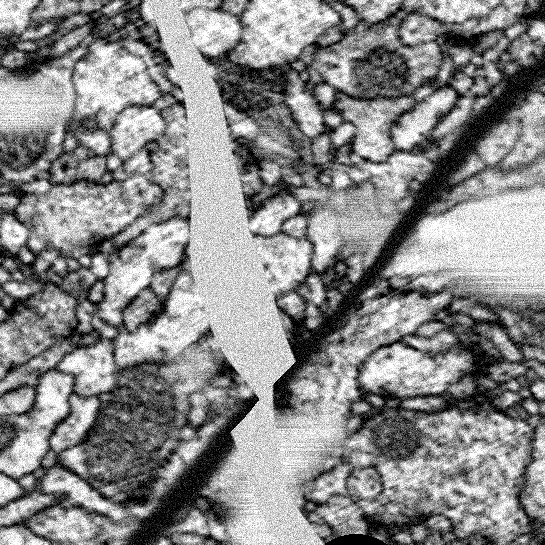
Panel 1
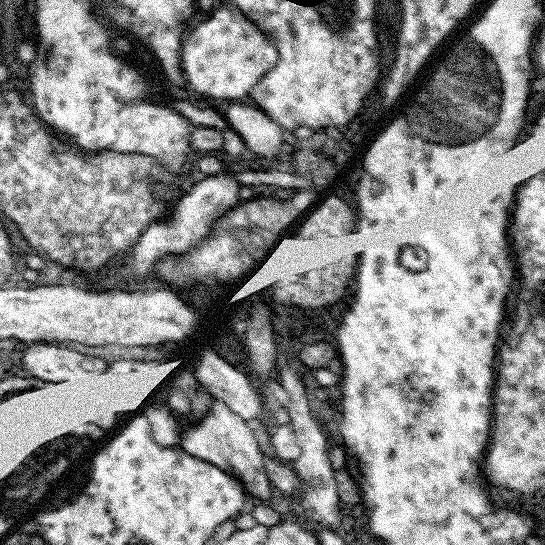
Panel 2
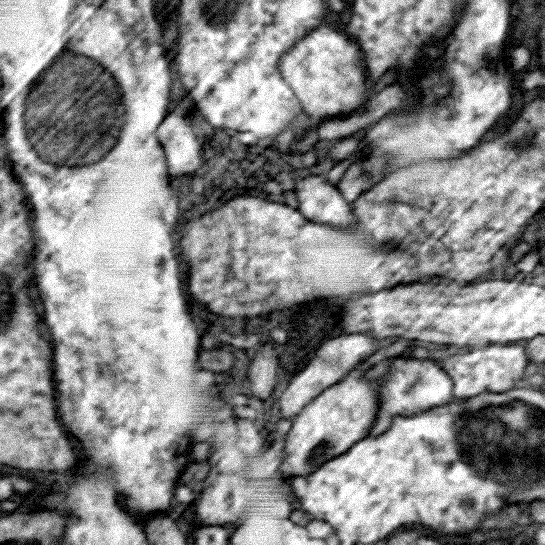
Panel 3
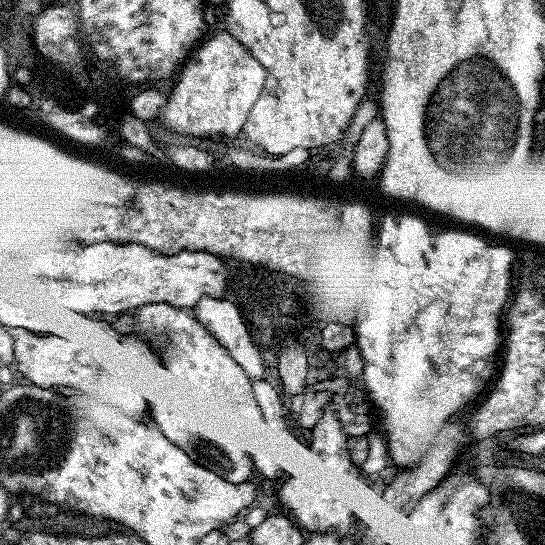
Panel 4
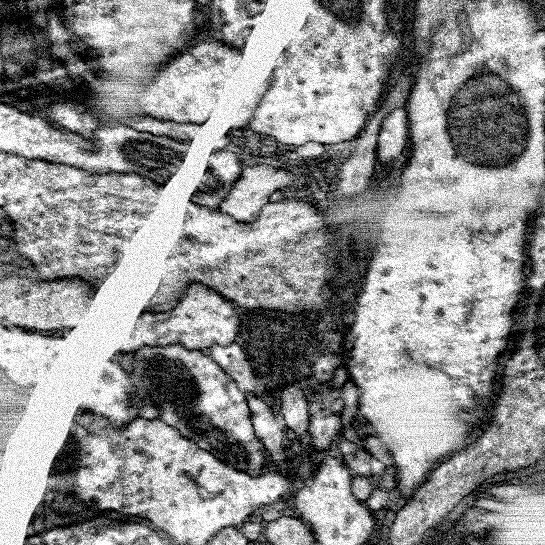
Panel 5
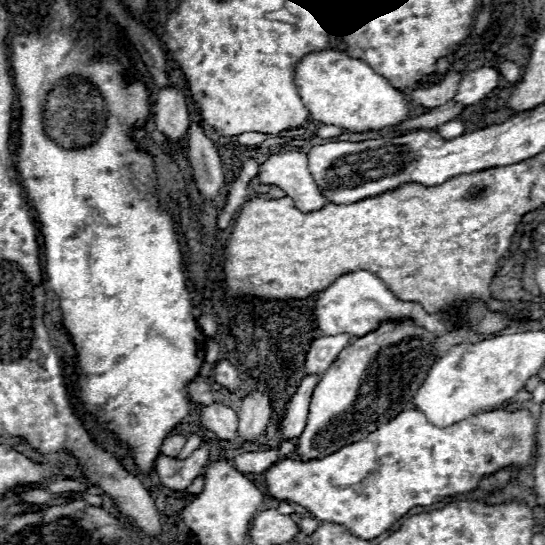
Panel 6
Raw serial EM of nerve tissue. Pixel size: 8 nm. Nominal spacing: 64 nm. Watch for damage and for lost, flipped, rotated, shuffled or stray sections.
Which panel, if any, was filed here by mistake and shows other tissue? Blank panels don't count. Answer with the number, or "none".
1

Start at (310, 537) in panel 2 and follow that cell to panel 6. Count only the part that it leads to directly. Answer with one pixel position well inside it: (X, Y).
(270, 529)

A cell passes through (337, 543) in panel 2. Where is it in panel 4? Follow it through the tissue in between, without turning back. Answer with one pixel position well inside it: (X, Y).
(320, 544)

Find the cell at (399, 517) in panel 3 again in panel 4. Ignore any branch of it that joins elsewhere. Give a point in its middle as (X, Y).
(88, 459)

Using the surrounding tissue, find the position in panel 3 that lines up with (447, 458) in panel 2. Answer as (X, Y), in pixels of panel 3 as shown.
(100, 442)

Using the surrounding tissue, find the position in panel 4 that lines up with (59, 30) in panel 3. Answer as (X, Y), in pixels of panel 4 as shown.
(492, 27)

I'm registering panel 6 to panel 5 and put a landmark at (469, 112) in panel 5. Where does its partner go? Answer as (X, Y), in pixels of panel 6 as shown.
(92, 103)

